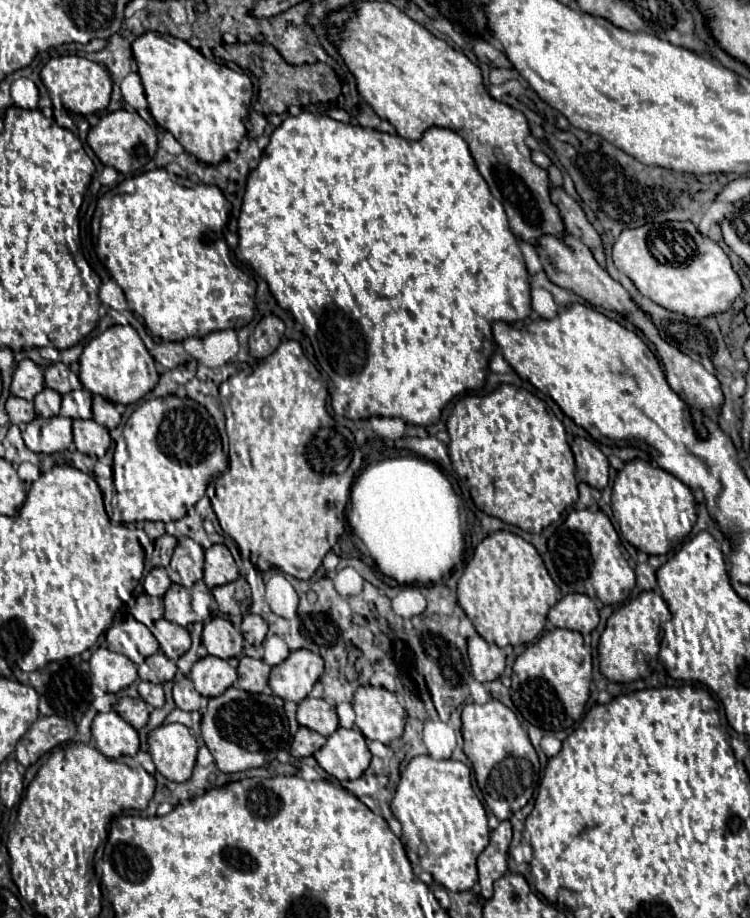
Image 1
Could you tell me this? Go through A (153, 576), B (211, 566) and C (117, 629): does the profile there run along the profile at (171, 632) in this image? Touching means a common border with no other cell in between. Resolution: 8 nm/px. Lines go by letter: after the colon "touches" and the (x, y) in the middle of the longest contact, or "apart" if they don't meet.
A: apart
B: apart
C: touches (158, 642)

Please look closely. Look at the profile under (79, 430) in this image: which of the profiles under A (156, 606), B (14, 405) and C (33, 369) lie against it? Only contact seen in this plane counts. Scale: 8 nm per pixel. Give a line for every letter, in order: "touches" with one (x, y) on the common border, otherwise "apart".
A: apart
B: apart
C: apart

